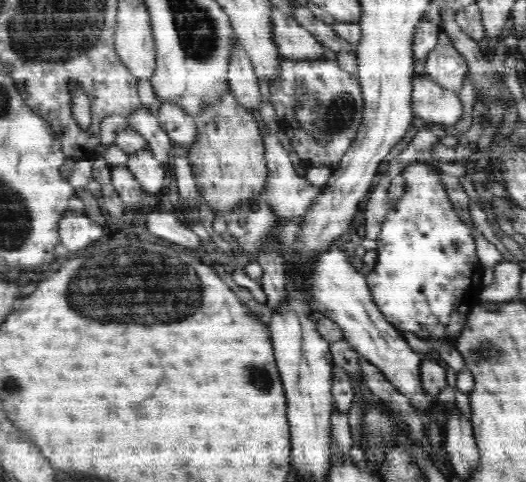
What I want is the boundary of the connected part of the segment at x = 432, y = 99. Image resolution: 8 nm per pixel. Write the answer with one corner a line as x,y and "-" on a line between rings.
416,73
413,77
413,115
418,120
423,120
430,124
440,123
451,129
462,118
462,102
457,97
456,92
442,88
432,80
432,77
429,77
425,73

